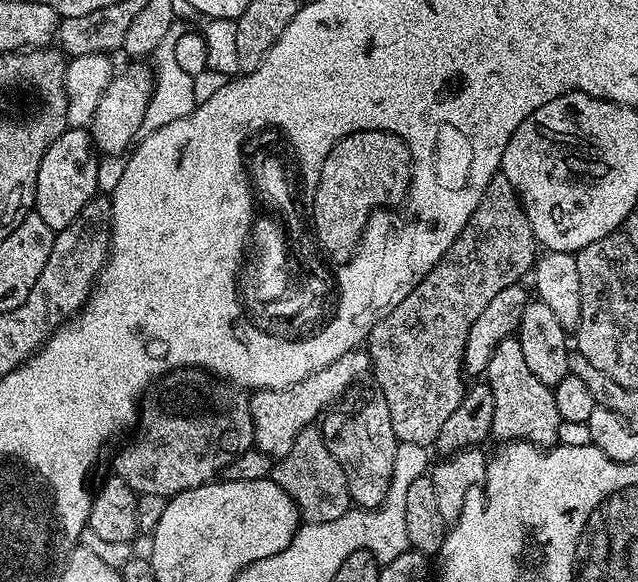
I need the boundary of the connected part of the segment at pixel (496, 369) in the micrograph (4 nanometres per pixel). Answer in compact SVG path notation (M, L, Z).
M517 337L503 340L499 348L495 348L487 371L487 385L495 396L494 439L532 442L540 448L552 447L557 442L562 418L555 406L555 396L550 386L527 369L521 341Z

